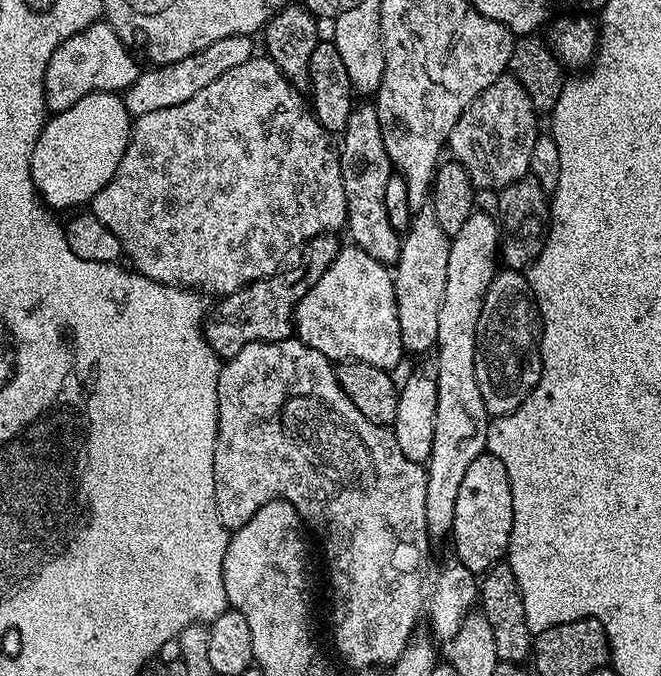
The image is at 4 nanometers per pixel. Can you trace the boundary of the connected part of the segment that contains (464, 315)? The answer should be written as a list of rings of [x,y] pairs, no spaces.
[[[473,211],[462,230],[450,240],[450,262],[446,262],[446,290],[438,310],[438,338],[434,349],[437,366],[437,410],[434,414],[431,448],[426,461],[425,500],[429,537],[447,537],[454,522],[454,502],[462,478],[474,458],[485,455],[488,447],[489,414],[478,390],[474,370],[476,331],[482,302],[494,275],[492,259],[498,256],[498,224],[486,213]]]

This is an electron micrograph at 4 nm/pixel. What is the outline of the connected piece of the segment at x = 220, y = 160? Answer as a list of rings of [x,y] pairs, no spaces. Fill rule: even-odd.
[[[253,58],[242,62],[242,66],[234,66],[234,70],[226,70],[226,74],[222,74],[222,78],[214,78],[214,82],[210,82],[210,86],[202,86],[202,90],[198,90],[198,94],[194,94],[194,98],[186,98],[186,102],[182,102],[178,106],[170,106],[162,110],[154,110],[150,114],[142,114],[135,117],[132,125],[132,136],[128,140],[126,150],[122,154],[122,162],[118,162],[118,170],[113,174],[106,186],[102,190],[98,190],[96,197],[90,202],[90,211],[92,215],[102,222],[102,226],[106,226],[110,230],[110,234],[114,234],[114,238],[118,238],[120,247],[125,257],[129,256],[132,259],[131,267],[135,271],[140,272],[146,278],[158,280],[161,282],[184,282],[180,280],[189,280],[189,285],[199,286],[201,289],[209,288],[212,292],[217,292],[217,297],[223,298],[230,295],[231,292],[236,292],[240,288],[245,288],[247,284],[253,284],[255,280],[261,280],[267,276],[273,276],[274,273],[281,271],[285,267],[288,255],[295,250],[296,247],[307,245],[309,242],[316,239],[318,236],[335,233],[335,228],[343,229],[348,219],[348,203],[346,202],[346,190],[344,189],[344,179],[340,173],[340,158],[338,155],[337,145],[332,145],[333,137],[328,131],[316,121],[315,115],[306,111],[306,104],[300,101],[301,93],[292,87],[288,79],[280,72],[280,68],[275,62],[267,58]]]

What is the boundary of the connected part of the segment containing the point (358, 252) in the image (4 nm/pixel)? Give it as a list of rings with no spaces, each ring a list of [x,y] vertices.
[[[347,247],[337,251],[332,265],[301,298],[294,313],[295,335],[333,362],[343,358],[385,370],[395,369],[395,364],[406,356],[406,349],[400,337],[393,273],[370,258],[366,250]]]

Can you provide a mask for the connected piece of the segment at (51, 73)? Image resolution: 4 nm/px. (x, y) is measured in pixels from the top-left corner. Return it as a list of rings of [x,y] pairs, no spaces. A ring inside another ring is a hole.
[[[107,22],[94,23],[88,28],[83,28],[80,32],[75,32],[73,36],[67,36],[54,50],[48,68],[44,71],[44,94],[47,111],[55,114],[66,110],[70,106],[74,106],[74,102],[78,102],[78,98],[86,98],[86,94],[91,92],[119,93],[121,90],[129,88],[136,81],[138,67],[136,68],[131,54],[127,51],[131,52]]]

